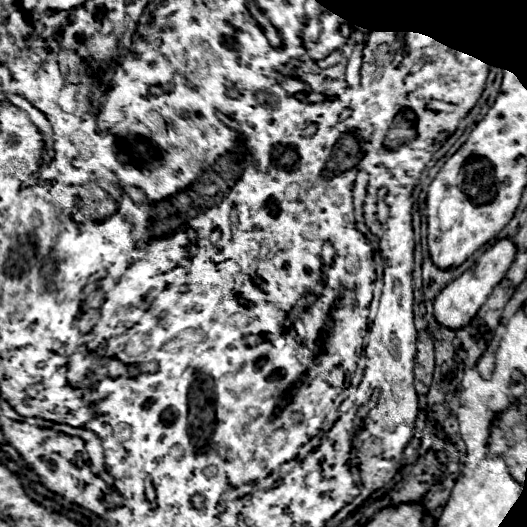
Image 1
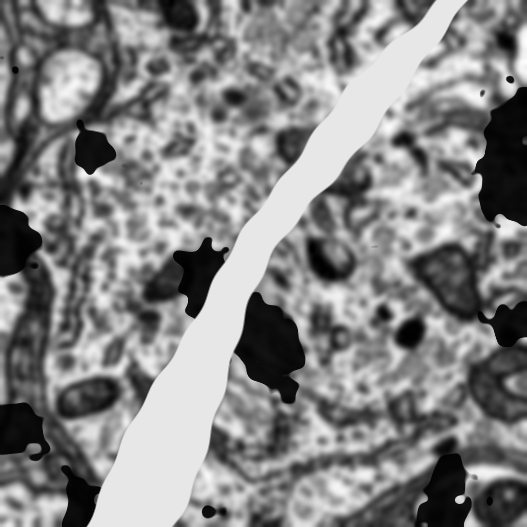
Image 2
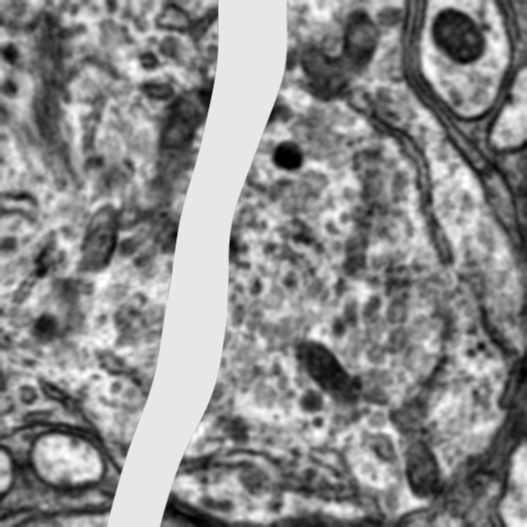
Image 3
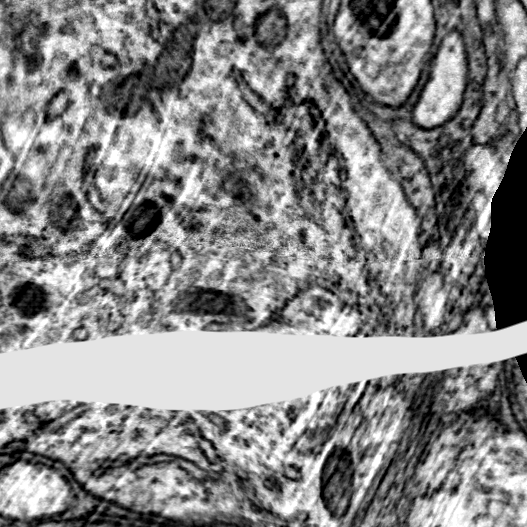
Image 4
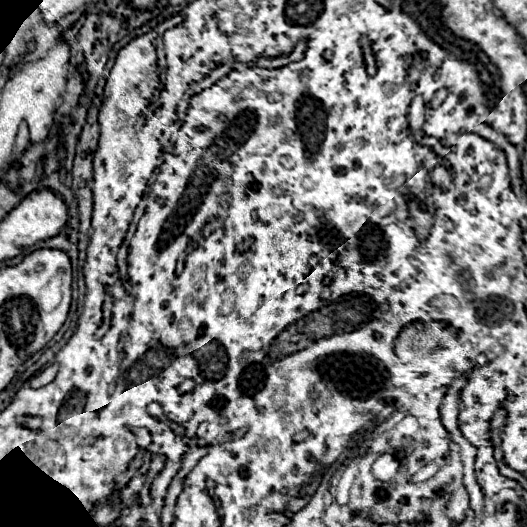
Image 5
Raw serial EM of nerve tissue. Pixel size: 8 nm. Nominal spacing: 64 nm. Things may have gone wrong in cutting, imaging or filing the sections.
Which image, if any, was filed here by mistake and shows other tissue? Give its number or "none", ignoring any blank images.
none

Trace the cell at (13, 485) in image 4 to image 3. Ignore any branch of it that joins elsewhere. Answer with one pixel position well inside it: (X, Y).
(65, 459)

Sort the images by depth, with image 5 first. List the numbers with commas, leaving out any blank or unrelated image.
5, 1, 3, 2, 4

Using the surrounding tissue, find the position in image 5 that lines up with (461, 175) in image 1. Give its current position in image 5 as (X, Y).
(35, 331)

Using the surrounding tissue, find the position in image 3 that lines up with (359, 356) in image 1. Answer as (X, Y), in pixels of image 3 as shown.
(433, 232)

